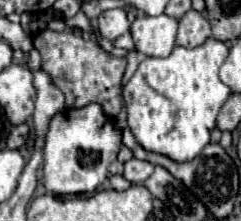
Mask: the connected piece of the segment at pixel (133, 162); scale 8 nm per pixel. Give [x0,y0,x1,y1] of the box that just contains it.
[123,158,153,182]

